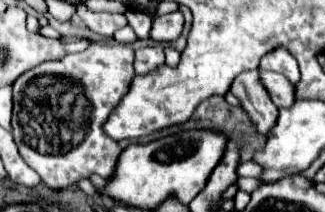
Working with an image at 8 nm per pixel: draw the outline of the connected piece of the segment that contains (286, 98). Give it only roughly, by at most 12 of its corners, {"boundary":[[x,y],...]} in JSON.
{"boundary":[[258,67],[260,83],[276,107],[294,103],[294,87],[284,75]]}

